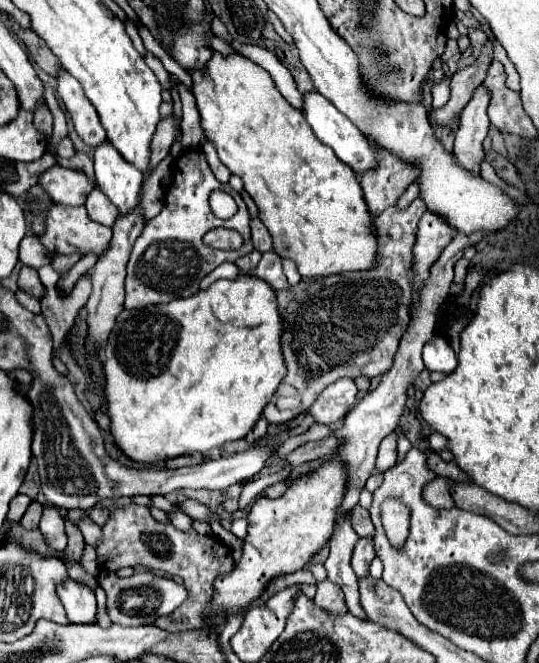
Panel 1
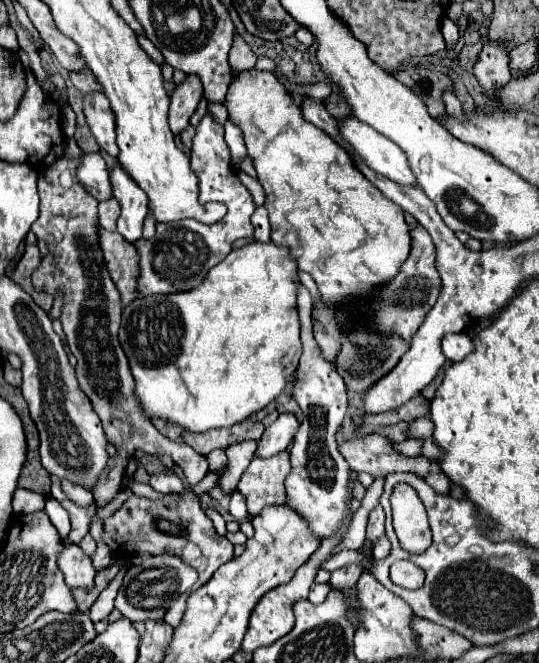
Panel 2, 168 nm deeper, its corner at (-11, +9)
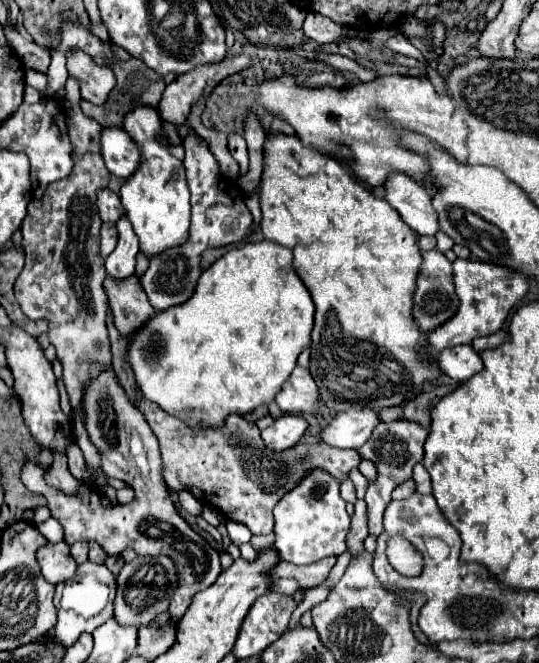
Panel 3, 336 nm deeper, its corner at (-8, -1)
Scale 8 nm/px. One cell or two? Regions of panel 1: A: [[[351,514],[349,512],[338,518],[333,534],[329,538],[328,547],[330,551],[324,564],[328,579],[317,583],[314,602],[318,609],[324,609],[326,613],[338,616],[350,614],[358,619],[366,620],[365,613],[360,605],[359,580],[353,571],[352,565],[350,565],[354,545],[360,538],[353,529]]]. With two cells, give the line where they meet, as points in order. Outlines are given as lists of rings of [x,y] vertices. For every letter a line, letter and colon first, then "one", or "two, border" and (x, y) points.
A: two, border (327, 579), (334, 582), (341, 589), (345, 607), (349, 613)

